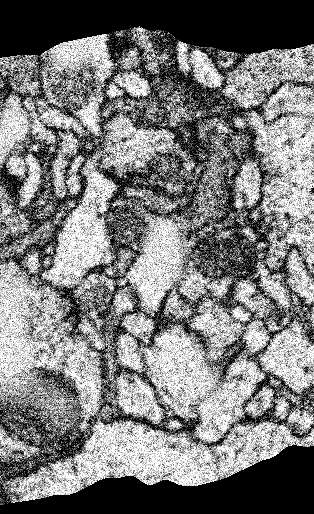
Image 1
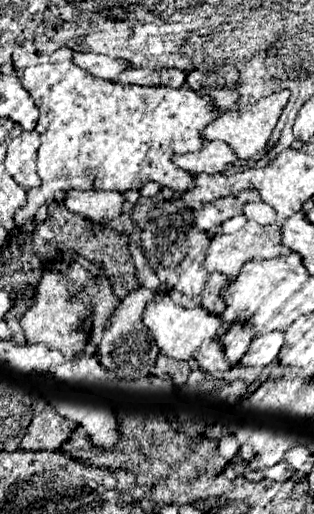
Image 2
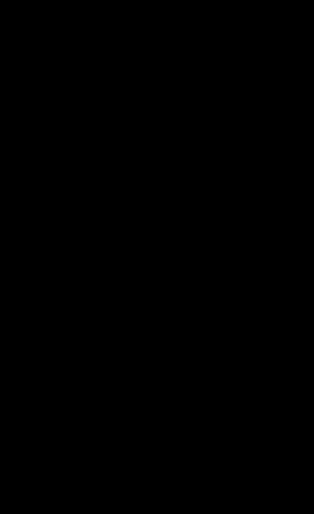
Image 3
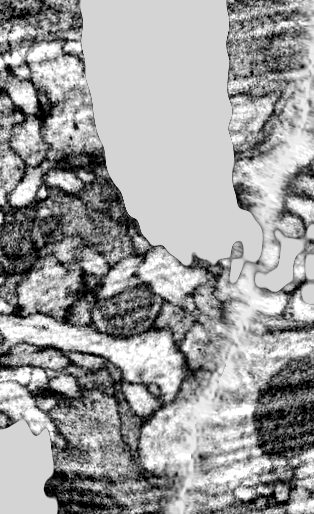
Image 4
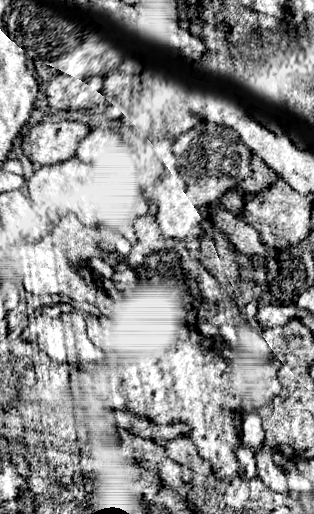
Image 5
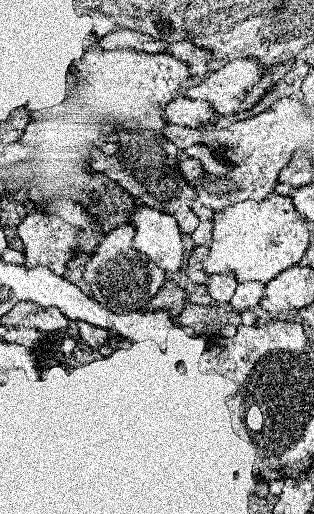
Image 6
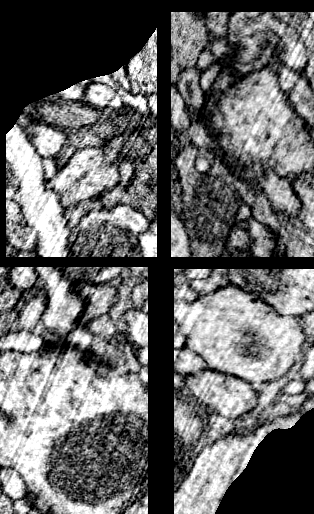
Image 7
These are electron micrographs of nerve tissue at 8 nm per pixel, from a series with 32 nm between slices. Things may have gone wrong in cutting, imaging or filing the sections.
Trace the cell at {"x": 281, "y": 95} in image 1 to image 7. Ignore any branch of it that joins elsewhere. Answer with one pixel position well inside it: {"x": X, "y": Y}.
{"x": 187, "y": 83}

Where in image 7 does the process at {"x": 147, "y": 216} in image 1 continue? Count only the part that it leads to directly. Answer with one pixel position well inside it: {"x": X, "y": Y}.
{"x": 104, "y": 249}

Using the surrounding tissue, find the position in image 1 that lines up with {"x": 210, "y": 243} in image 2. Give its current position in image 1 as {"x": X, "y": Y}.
{"x": 218, "y": 295}

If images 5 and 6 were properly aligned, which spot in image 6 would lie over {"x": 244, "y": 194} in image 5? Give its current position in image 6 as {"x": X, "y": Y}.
{"x": 86, "y": 253}

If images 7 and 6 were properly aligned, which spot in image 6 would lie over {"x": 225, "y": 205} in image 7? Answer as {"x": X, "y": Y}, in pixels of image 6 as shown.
{"x": 153, "y": 158}

